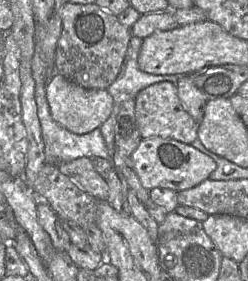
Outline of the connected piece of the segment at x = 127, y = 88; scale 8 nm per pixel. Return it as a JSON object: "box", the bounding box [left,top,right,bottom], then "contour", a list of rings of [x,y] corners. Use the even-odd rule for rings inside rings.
{"box":[107,35,181,115],"contour":[[[132,35],[119,75],[107,89],[113,97],[113,109],[110,115],[117,115],[121,101],[130,97],[135,98],[144,88],[163,81],[176,85],[181,77],[181,75],[153,75],[141,71],[137,59],[142,40]]]}

